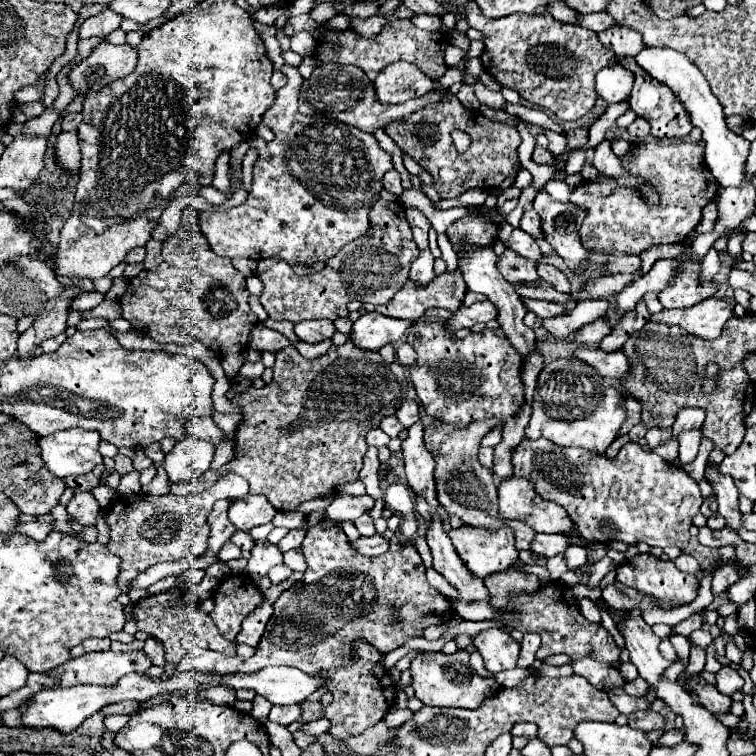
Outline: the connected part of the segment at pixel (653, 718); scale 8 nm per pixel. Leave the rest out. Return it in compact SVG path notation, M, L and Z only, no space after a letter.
M636 710L628 716L628 724L636 730L644 730L644 732L650 732L650 730L662 730L664 728L664 718L658 714L658 712L652 712L652 710Z

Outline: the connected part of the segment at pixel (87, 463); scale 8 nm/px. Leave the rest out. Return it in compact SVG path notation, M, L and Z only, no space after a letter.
M72 428L40 438L38 444L42 448L42 458L46 466L60 478L86 474L102 462L102 456L98 452L100 434L96 430L90 432L82 428Z

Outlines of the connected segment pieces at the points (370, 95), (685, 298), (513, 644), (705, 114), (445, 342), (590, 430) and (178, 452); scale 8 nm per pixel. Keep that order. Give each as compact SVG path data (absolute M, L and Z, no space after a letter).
M322 64L318 66L312 76L308 80L304 80L302 90L300 90L300 112L314 116L326 116L326 118L334 118L338 122L350 124L360 128L362 132L374 132L378 128L386 128L390 122L394 120L402 120L406 116L410 116L412 112L434 104L436 100L444 100L444 96L448 94L446 88L434 88L432 92L428 92L428 96L420 96L416 100L408 100L404 104L382 104L380 100L376 100L376 92L374 92L374 84L372 80L368 80L368 76L364 76L364 72L356 66L338 66L338 64Z
M684 264L684 272L660 292L660 302L664 308L690 308L716 292L716 280L700 280L700 264Z
M490 628L472 638L474 648L482 654L488 672L502 672L516 668L520 644L502 628Z
M644 48L640 54L636 54L636 62L640 68L644 68L652 78L668 86L674 96L678 96L680 104L684 104L686 112L690 114L690 120L694 126L702 130L702 140L706 142L706 156L704 162L710 168L712 176L718 180L720 186L740 186L744 184L744 162L748 156L750 142L742 136L728 130L724 122L724 112L718 102L718 98L710 92L710 86L702 72L680 52L672 48Z
M418 318L408 328L406 342L416 350L416 362L408 368L412 386L426 412L456 428L464 428L478 418L498 416L502 422L516 416L524 404L524 384L520 380L520 354L508 344L502 328L482 330L466 338L448 336L444 320Z
M562 358L550 362L538 376L538 386L532 402L532 418L526 428L530 440L546 438L558 446L576 446L590 452L600 452L616 440L624 422L624 396L596 374L594 368L576 360Z
M188 436L180 440L170 454L166 454L164 470L172 482L196 480L210 468L214 450L212 442Z

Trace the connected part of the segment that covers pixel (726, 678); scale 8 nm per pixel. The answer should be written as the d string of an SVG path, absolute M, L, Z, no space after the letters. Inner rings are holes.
M722 666L718 672L716 672L716 688L722 692L722 694L732 694L736 690L740 690L744 684L742 676L730 668L730 666Z

